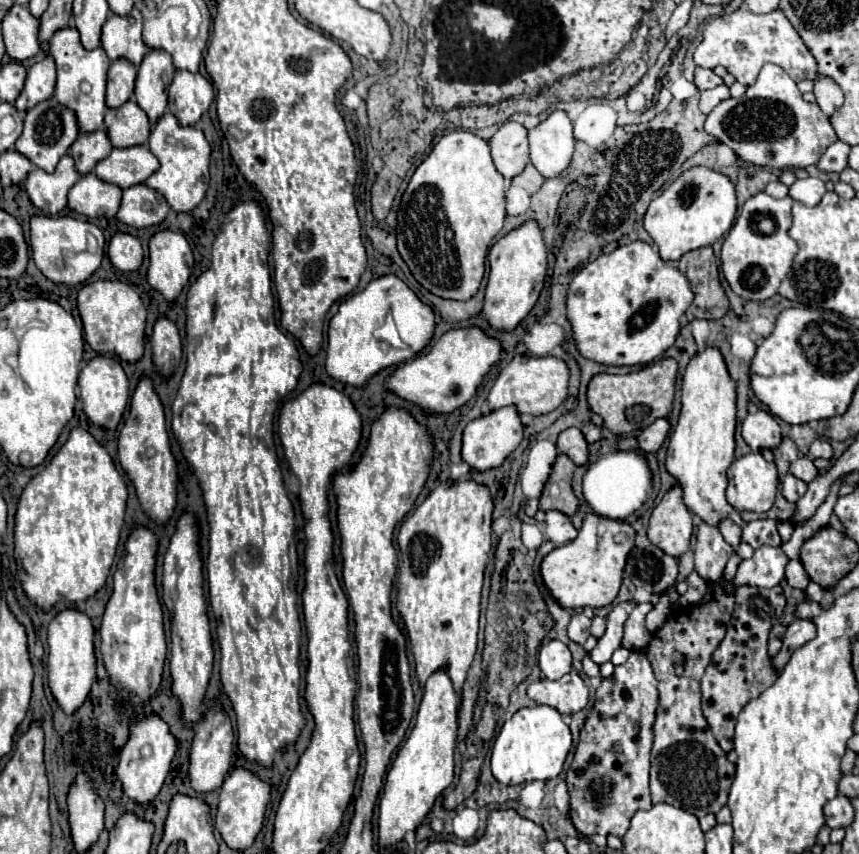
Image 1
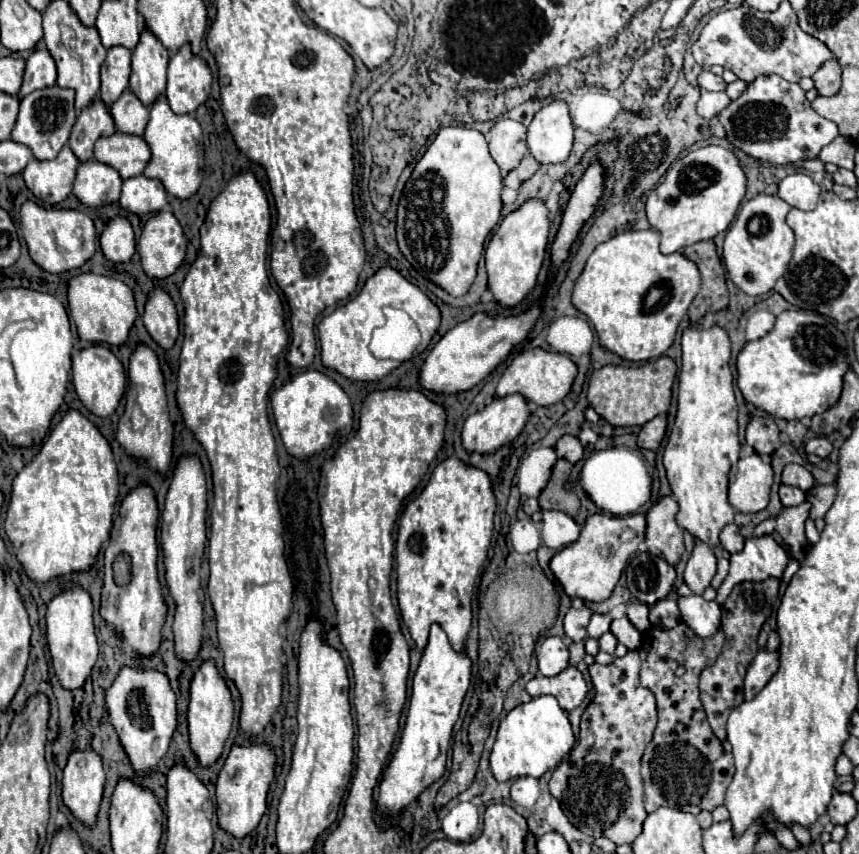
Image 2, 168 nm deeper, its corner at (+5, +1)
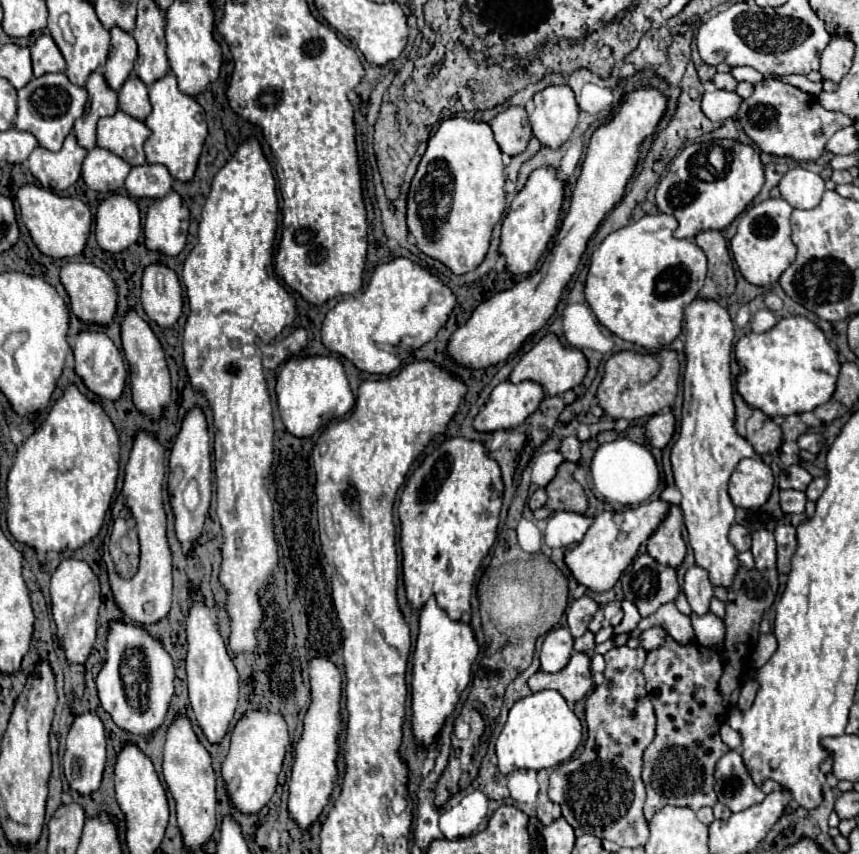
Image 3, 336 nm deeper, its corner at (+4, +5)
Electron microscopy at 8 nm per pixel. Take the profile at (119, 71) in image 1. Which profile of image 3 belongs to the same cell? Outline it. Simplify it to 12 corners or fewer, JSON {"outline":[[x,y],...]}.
{"outline":[[114,26],[108,62],[102,68],[118,90],[132,72],[136,40]]}

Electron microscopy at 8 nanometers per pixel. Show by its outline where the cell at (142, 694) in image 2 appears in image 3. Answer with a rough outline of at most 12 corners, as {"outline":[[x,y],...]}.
{"outline":[[108,622],[96,676],[102,708],[152,734],[174,694],[174,662],[140,624]]}

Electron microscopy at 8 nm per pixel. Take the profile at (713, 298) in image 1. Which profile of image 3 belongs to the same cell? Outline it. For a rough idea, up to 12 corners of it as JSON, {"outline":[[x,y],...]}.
{"outline":[[720,230],[694,240],[708,256],[698,296],[724,300],[736,288],[734,266]]}

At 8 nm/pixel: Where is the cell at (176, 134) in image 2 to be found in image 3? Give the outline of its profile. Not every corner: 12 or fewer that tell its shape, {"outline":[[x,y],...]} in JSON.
{"outline":[[176,76],[148,86],[146,162],[192,180],[208,134],[204,108]]}

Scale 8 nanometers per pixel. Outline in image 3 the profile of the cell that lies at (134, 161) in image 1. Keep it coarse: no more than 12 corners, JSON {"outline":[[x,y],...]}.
{"outline":[[122,110],[98,120],[98,146],[146,162],[150,128]]}

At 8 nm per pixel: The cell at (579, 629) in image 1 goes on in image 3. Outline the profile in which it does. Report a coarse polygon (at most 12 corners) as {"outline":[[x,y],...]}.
{"outline":[[588,596],[566,608],[567,626],[574,638],[588,630],[600,606]]}

